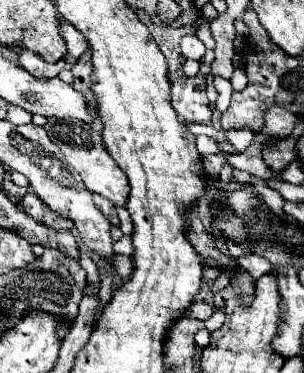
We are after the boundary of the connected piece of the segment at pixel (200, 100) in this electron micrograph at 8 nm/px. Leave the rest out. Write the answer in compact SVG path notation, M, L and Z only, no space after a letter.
M204 75L196 77L178 77L172 81L172 107L178 117L186 123L208 123L212 117L210 101L206 99L206 79Z

